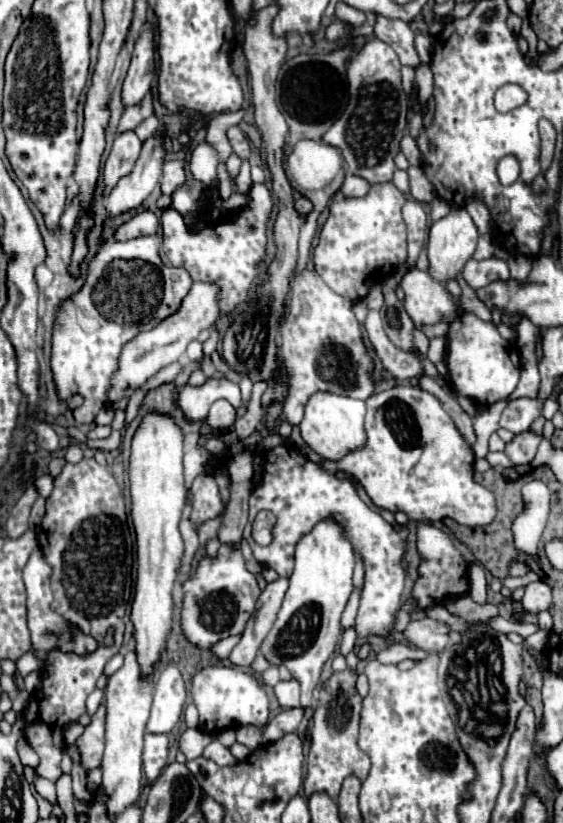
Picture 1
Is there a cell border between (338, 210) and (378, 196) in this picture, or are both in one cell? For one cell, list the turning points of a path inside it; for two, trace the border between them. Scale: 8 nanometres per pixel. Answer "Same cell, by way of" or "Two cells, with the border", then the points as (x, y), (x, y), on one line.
Same cell, by way of (358, 208)

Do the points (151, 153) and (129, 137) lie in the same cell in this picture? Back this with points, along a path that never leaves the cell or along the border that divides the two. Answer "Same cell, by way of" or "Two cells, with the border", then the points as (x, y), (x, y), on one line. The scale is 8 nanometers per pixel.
Two cells, with the border (106, 198), (113, 192), (113, 189), (123, 177), (133, 172), (137, 159), (139, 159), (142, 144)

